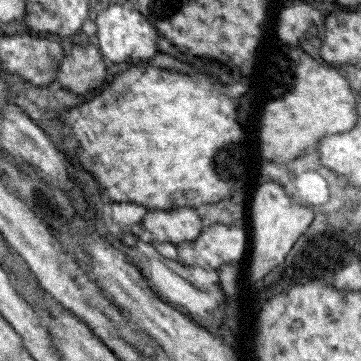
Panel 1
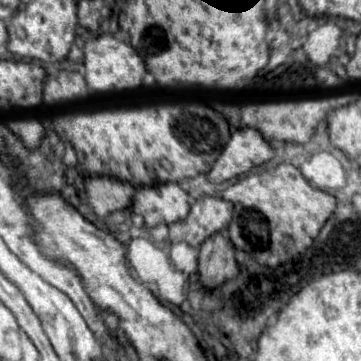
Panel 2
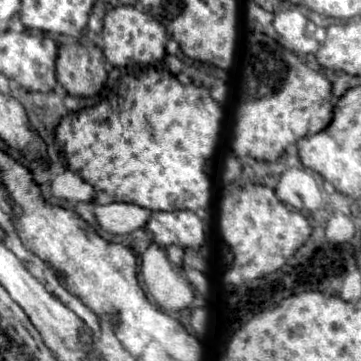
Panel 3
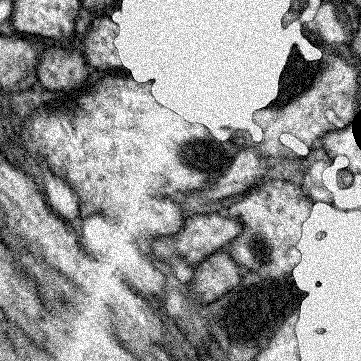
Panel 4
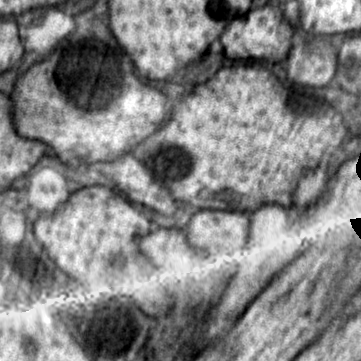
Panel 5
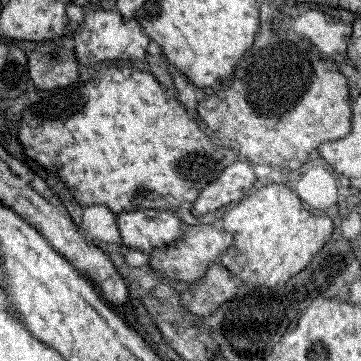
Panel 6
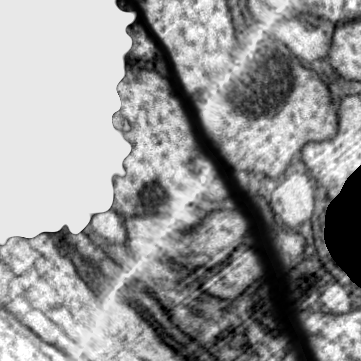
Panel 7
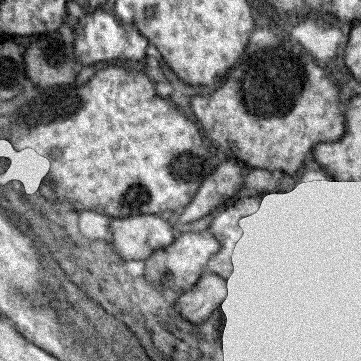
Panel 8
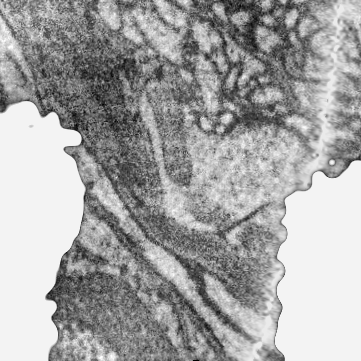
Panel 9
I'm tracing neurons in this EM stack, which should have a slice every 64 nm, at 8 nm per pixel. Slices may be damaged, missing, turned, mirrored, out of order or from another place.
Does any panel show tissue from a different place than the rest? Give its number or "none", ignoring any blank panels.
9

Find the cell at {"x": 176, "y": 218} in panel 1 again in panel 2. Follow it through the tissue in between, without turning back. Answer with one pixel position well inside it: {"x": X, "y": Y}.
{"x": 159, "y": 206}

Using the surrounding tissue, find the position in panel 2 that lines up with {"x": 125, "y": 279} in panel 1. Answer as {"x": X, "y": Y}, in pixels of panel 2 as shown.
{"x": 107, "y": 261}

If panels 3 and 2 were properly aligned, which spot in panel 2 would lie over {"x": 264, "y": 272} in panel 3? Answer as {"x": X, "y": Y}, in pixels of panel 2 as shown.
{"x": 295, "y": 252}

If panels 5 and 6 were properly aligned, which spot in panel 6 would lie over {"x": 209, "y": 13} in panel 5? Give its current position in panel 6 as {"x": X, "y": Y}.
{"x": 160, "y": 13}

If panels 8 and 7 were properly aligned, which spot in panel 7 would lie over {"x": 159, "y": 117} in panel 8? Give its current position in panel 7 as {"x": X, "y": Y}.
{"x": 174, "y": 115}

